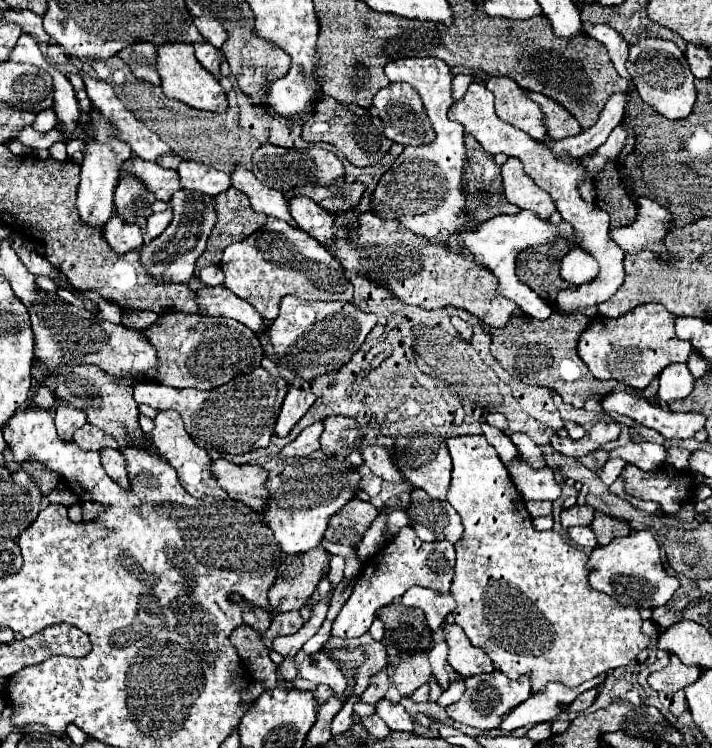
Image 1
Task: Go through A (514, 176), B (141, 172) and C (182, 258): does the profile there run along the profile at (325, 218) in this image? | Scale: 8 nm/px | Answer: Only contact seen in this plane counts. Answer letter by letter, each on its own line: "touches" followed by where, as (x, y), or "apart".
A: apart
B: apart
C: apart

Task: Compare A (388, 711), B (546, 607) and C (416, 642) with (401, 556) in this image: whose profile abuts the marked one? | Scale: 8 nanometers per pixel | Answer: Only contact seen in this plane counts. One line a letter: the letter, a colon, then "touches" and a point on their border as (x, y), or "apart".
A: apart
B: touches (453, 568)
C: touches (384, 605)

